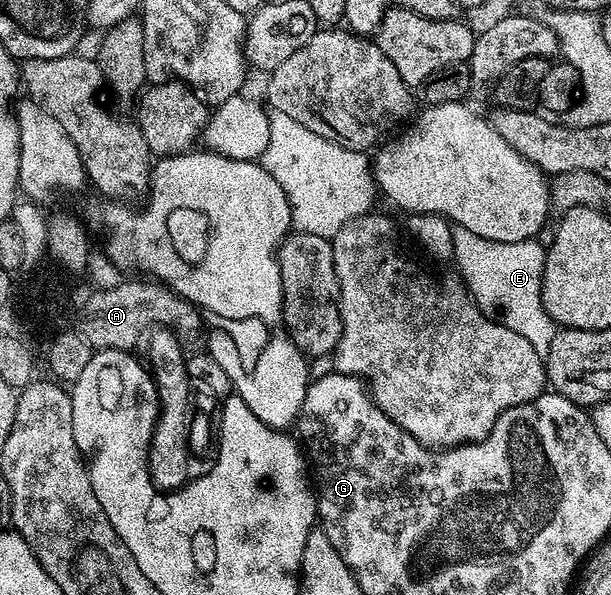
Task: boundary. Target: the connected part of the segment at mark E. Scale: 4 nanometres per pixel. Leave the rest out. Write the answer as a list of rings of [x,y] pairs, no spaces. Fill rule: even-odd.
[[[453,227],[452,230],[452,260],[460,267],[458,275],[476,305],[489,320],[498,321],[514,330],[514,334],[522,334],[522,338],[526,338],[526,342],[530,342],[542,358],[550,350],[550,342],[554,342],[558,325],[552,321],[550,314],[546,314],[546,306],[542,306],[542,270],[546,248],[540,242],[536,238],[522,242],[490,242],[490,238],[478,238],[478,234],[470,234],[470,230],[465,228]]]

